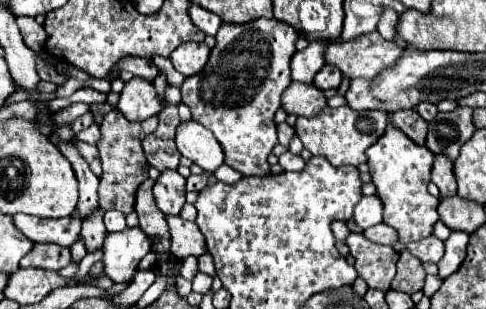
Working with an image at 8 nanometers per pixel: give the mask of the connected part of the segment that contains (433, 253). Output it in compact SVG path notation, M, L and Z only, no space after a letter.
M430 236L430 238L424 238L424 240L418 240L418 242L411 242L402 246L402 243L398 242L394 244L393 249L400 253L402 248L408 248L416 258L420 258L422 262L440 262L440 258L444 256L444 242L438 240L436 236Z

